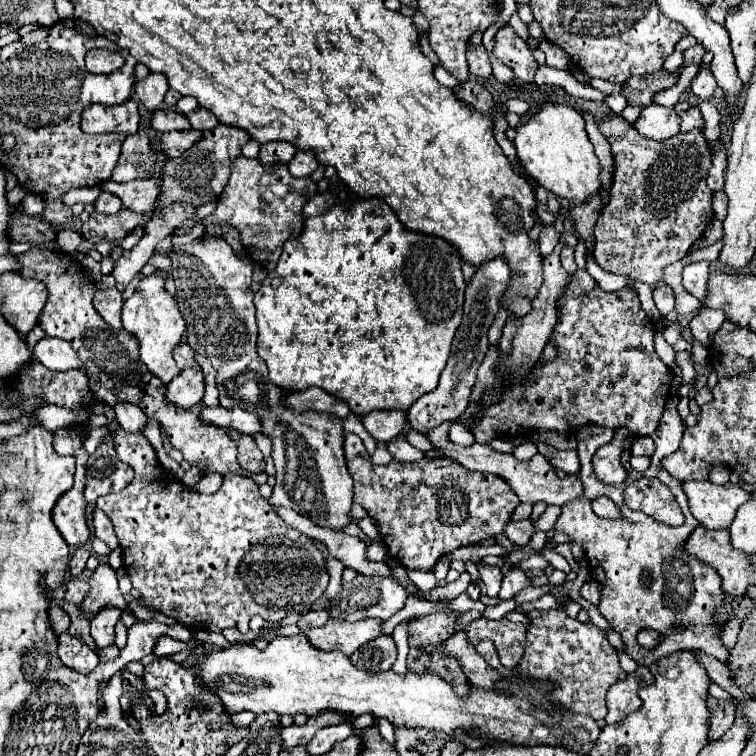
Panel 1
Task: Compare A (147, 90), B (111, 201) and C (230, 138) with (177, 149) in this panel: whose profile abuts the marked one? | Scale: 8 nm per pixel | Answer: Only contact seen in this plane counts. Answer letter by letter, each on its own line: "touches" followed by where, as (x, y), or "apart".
A: apart
B: apart
C: touches (188, 149)

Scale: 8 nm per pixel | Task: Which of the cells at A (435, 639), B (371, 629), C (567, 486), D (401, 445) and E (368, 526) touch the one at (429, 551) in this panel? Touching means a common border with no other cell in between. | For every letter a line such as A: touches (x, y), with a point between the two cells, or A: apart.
A: apart
B: apart
C: touches (486, 473)
D: touches (408, 461)
E: touches (376, 525)

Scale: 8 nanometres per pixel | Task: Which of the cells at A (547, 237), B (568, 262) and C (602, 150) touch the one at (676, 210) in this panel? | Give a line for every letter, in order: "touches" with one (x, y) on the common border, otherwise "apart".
A: apart
B: apart
C: touches (609, 147)

